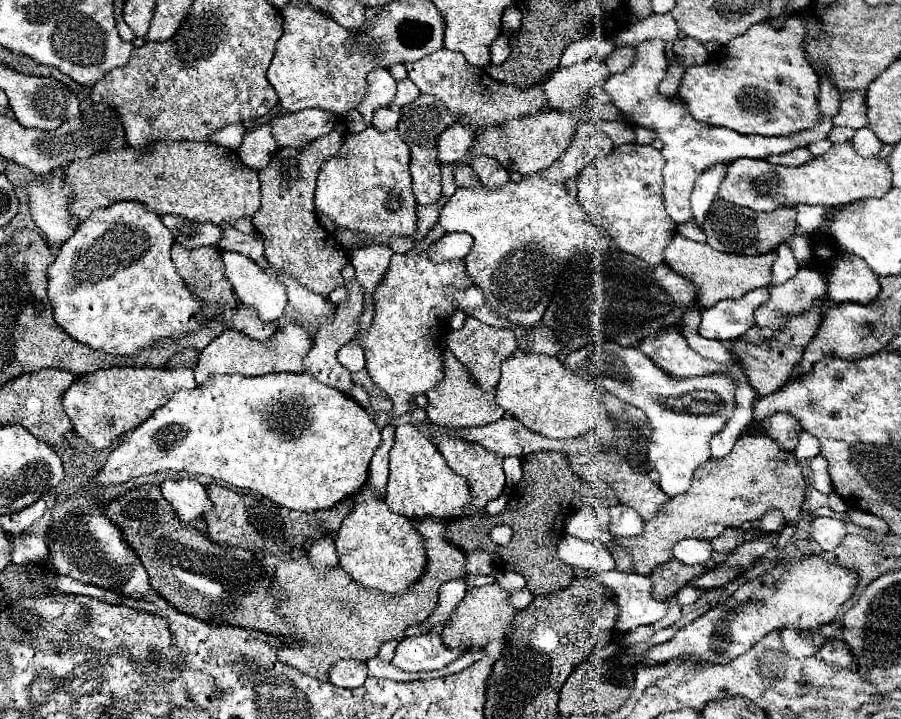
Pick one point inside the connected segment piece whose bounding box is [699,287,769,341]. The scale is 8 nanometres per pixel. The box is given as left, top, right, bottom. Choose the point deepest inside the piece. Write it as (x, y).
(728, 320)

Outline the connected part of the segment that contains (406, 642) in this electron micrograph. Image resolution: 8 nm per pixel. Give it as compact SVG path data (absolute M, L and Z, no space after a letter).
M431 627L419 637L403 639L395 649L393 663L405 671L435 671L451 663L451 653L467 651L465 645L459 647L447 647L437 629Z

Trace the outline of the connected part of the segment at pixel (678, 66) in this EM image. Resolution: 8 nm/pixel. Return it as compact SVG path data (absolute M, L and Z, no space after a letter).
M673 63L667 71L667 77L659 83L659 93L667 95L667 97L677 95L677 89L681 85L681 79L683 79L685 71L687 71L687 67L683 63Z

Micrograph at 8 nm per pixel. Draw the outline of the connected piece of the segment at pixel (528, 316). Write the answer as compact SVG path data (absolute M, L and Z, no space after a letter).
M529 173L523 181L507 181L499 189L487 189L483 183L475 187L461 187L457 189L441 209L439 223L443 225L445 233L465 231L471 233L475 243L465 257L467 273L477 287L483 289L487 301L493 309L515 323L537 323L541 321L555 287L561 283L561 265L569 265L587 253L609 251L609 237L601 235L595 225L589 223L583 205L569 193L565 183L543 179L543 175Z

